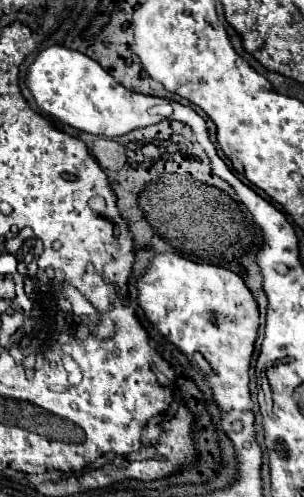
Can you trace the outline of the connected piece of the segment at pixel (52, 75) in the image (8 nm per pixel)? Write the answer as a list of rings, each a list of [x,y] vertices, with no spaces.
[[[49,46],[37,54],[27,74],[27,88],[45,114],[95,136],[119,138],[131,130],[157,124],[161,120],[159,116],[149,116],[147,108],[161,104],[163,98],[139,94],[121,86],[95,60],[65,46]]]

